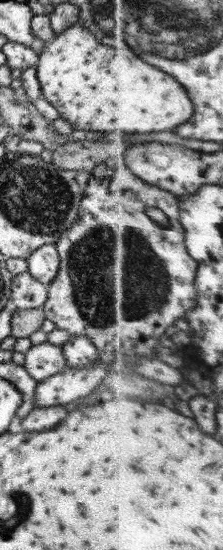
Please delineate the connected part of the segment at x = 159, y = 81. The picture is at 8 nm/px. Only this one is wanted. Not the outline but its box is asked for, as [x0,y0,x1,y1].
[34,22,195,142]

